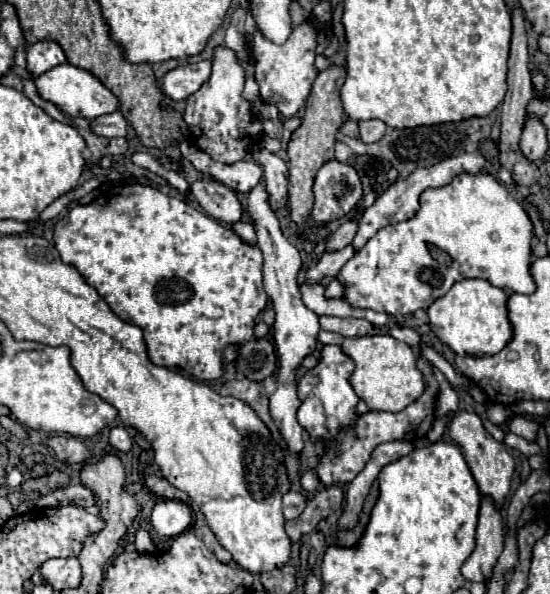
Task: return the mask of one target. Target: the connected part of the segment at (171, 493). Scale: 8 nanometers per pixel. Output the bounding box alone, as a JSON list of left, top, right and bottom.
[145,476,191,504]

